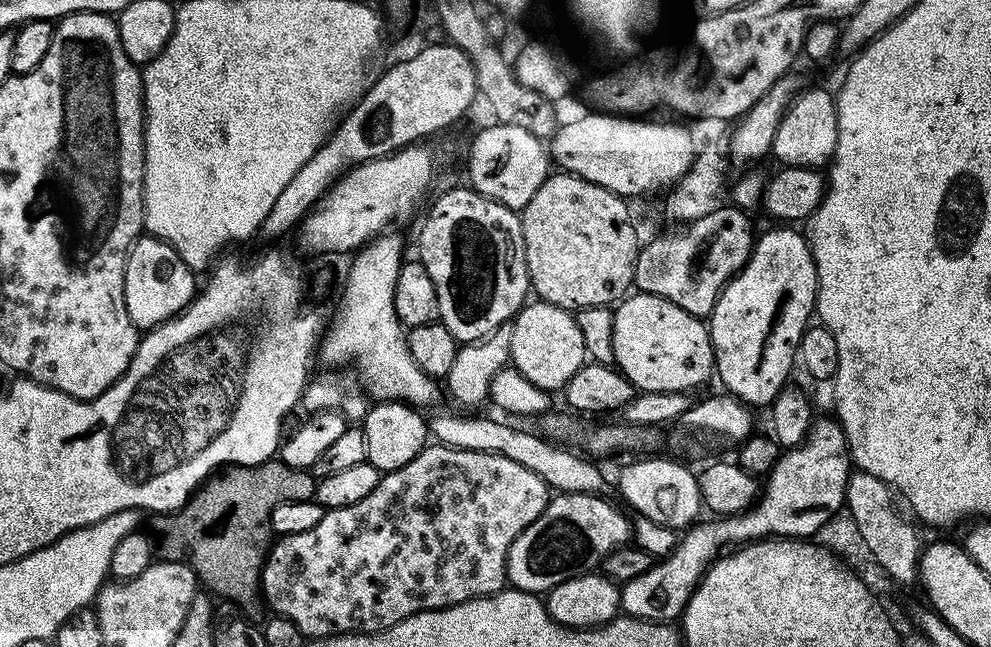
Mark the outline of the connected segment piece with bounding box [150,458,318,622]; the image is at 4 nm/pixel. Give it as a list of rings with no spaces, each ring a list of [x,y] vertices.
[[[279,458],[261,464],[228,466],[208,477],[192,497],[175,512],[165,512],[151,517],[150,539],[154,552],[161,561],[178,560],[194,570],[197,581],[209,588],[213,597],[230,603],[240,609],[249,620],[260,622],[266,616],[266,601],[262,595],[260,575],[264,572],[264,561],[268,559],[268,549],[274,543],[272,531],[272,511],[280,504],[311,500],[315,497],[317,479],[306,468],[295,468]]]

